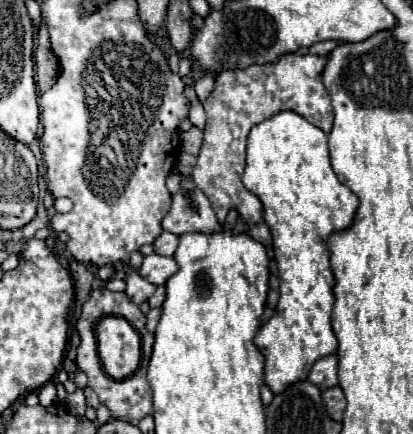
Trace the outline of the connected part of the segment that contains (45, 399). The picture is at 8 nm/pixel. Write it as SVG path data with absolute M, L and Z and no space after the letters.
M49 381L45 387L41 387L43 391L41 391L41 405L43 407L51 407L53 403L57 403L59 399L57 399L57 393L53 391L55 389L55 385Z

